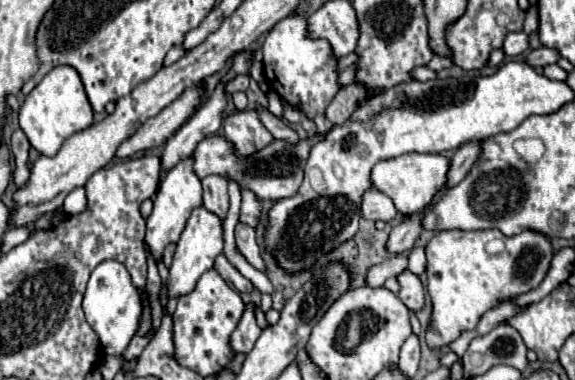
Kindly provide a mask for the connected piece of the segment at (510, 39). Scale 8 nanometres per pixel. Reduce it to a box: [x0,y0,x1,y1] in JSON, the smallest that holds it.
[502,32,528,56]

